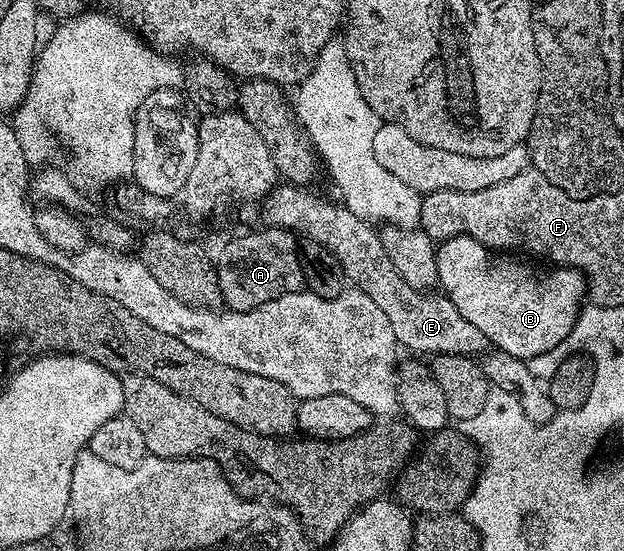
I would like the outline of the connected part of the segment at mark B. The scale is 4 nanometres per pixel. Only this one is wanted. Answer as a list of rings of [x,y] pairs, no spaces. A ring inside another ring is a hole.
[[[454,237],[438,242],[437,255],[438,288],[442,290],[453,307],[481,331],[481,335],[498,352],[508,353],[524,359],[542,355],[551,351],[557,343],[570,337],[579,318],[579,310],[584,308],[587,297],[587,279],[577,269],[566,267],[546,267],[538,269],[535,265],[526,265],[515,255],[493,255],[477,239],[472,237]]]

